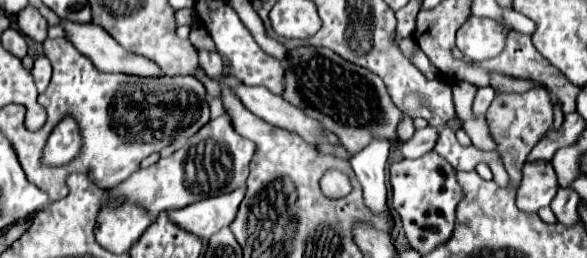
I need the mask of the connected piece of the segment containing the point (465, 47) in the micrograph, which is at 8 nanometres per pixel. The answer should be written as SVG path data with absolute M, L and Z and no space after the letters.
M469 17L457 31L457 49L467 61L495 57L503 49L507 27L487 17Z

